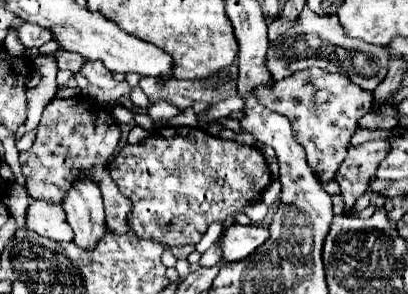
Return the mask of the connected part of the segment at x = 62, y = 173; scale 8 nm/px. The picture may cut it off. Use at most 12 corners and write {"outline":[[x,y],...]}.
{"outline":[[51,100],[19,154],[27,192],[61,204],[101,188],[107,228],[133,204],[109,176],[121,128],[99,102]]}

